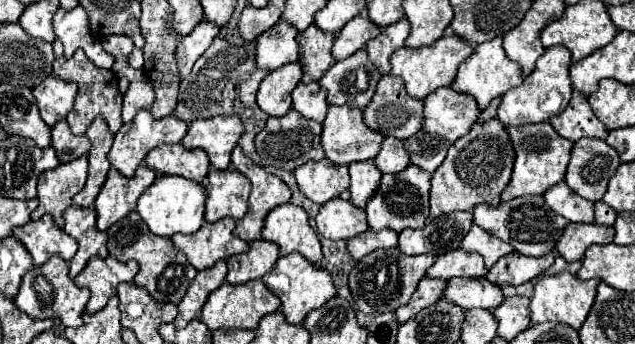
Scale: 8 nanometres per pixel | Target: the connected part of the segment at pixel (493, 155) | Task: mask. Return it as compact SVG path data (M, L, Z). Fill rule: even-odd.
M497 118L485 124L475 122L473 128L449 148L445 162L433 172L430 210L426 224L447 212L457 212L457 210L471 212L479 204L499 206L501 202L499 196L511 178L513 160L515 160L515 152L503 124Z

